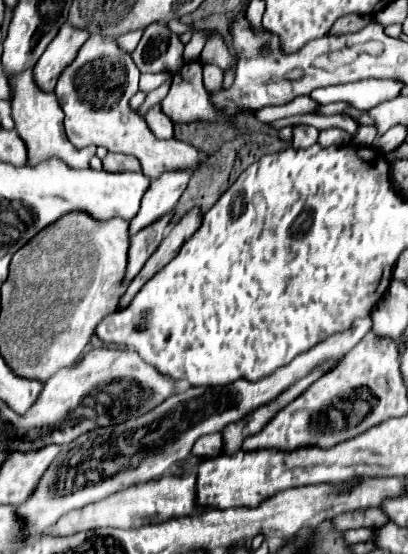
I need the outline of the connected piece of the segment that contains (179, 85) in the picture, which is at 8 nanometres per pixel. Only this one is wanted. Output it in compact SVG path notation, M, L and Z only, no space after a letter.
M198 58L188 60L182 70L172 78L170 90L162 100L162 110L174 122L218 122L216 116L220 110L210 104L210 96L202 84L202 66Z

